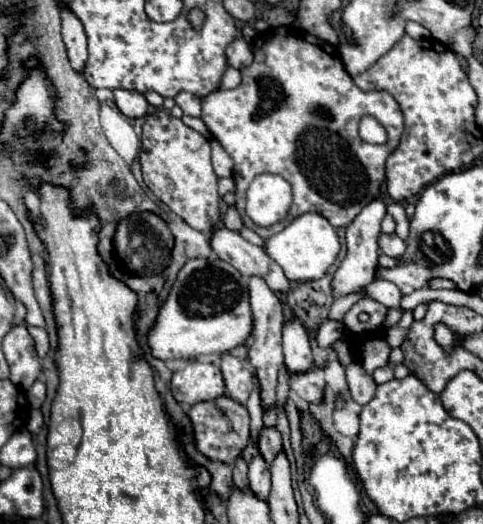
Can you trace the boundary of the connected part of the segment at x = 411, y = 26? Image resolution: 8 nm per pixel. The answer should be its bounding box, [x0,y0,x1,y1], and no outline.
[407,21,431,41]

